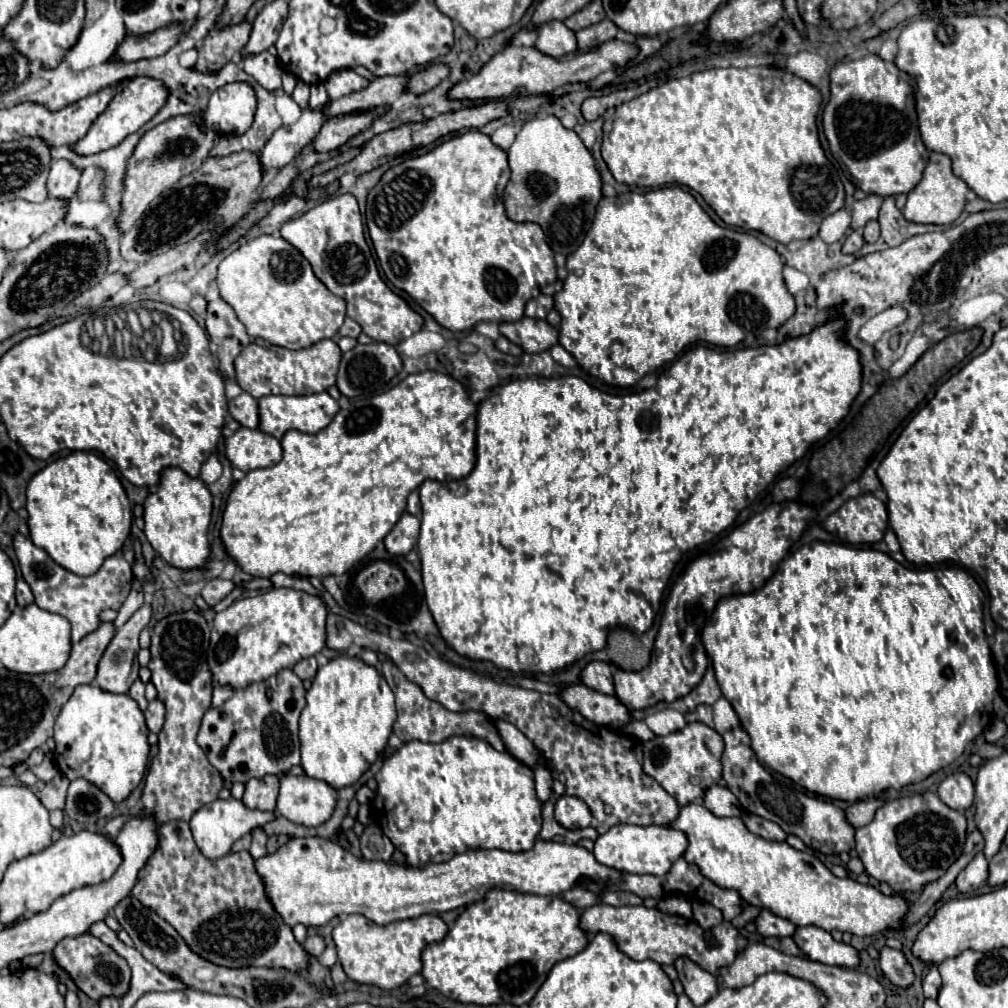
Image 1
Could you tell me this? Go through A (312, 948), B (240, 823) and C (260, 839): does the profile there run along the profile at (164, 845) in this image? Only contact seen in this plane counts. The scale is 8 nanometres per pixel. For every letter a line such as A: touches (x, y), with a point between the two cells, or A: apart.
A: touches (305, 950)
B: touches (200, 850)
C: touches (250, 855)

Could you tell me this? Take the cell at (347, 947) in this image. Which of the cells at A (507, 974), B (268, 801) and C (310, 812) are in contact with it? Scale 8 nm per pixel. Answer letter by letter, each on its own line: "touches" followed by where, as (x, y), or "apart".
A: touches (427, 946)
B: apart
C: apart

